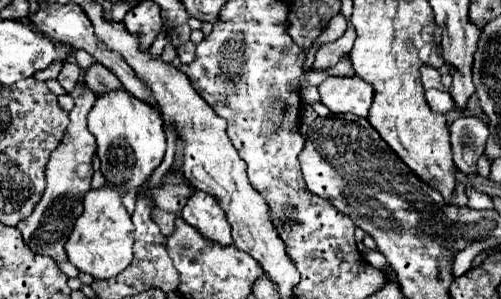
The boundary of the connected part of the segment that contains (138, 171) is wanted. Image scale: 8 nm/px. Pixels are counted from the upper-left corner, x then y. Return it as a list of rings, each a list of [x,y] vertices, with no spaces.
[[[108,92],[98,96],[88,116],[88,130],[94,134],[98,144],[100,170],[106,182],[120,190],[138,190],[160,166],[166,152],[166,136],[162,118],[156,108],[134,100],[130,92]]]

